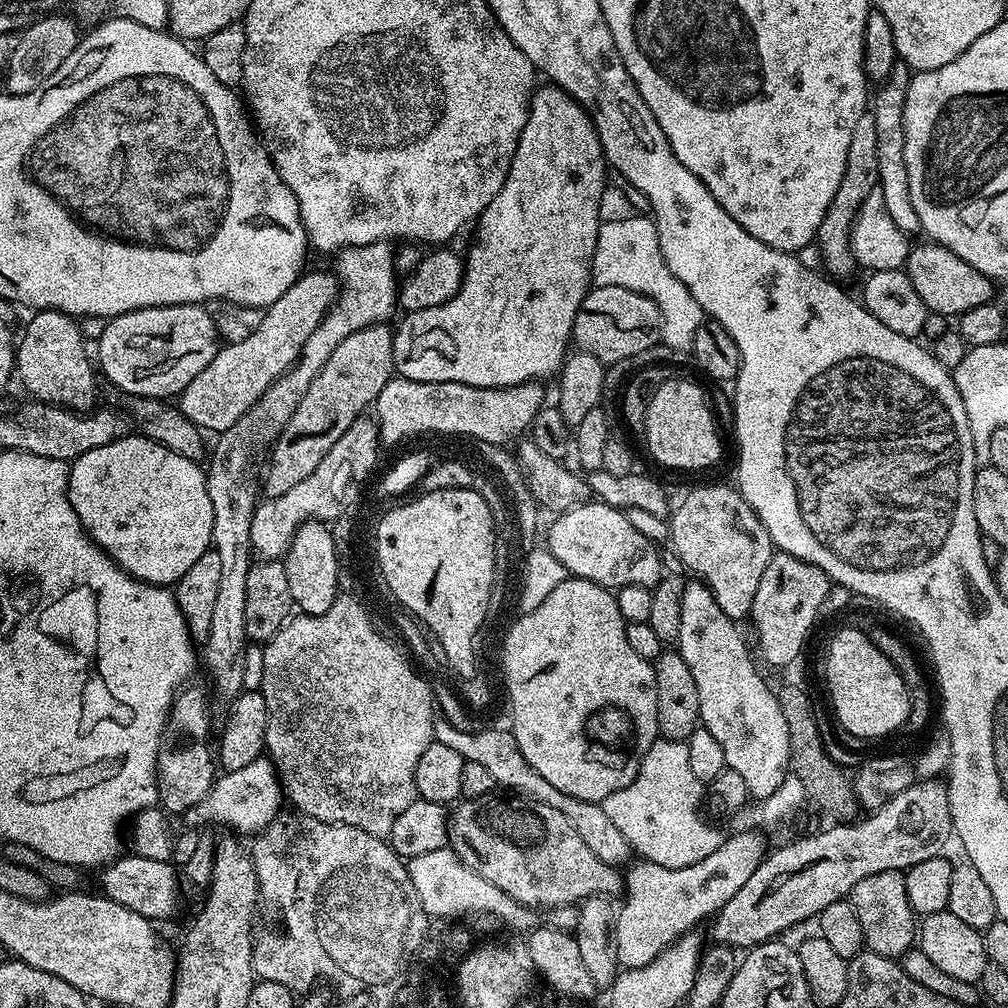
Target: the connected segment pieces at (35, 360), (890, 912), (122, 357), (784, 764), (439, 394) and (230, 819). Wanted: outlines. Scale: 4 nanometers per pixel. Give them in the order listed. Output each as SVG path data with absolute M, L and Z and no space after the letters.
M53 308L36 310L31 313L32 321L24 328L24 333L19 333L16 345L15 375L20 376L24 388L29 392L31 399L45 404L55 404L62 408L71 408L74 412L87 414L97 407L96 401L96 376L94 364L88 361L86 341L80 333L79 323L65 312L59 312Z
M882 870L882 874L862 878L862 882L854 886L850 902L854 906L854 914L858 914L858 923L862 925L867 951L899 961L917 943L918 917L910 906L910 898L906 898L904 872Z
M175 304L174 306L158 306L157 308L143 308L142 310L134 310L127 312L121 316L113 316L106 326L106 334L102 334L102 338L98 342L100 348L100 364L98 360L98 368L104 376L116 388L128 392L129 397L133 396L155 396L157 398L176 398L179 397L182 390L186 390L186 386L190 386L191 380L202 374L202 370L206 370L206 366L210 366L210 362L214 362L214 354L218 347L218 337L216 335L216 327L214 326L214 318L212 313L208 311L204 304Z
M690 580L682 588L681 629L676 641L676 650L686 666L690 667L695 686L698 689L699 714L701 725L721 743L728 768L738 771L749 784L776 784L778 788L790 774L790 736L786 718L776 692L758 672L738 628L739 625L723 614L714 594L702 582Z
M391 378L382 387L374 403L374 419L378 425L381 441L385 445L400 444L411 436L423 432L441 432L444 436L466 436L469 441L507 445L515 436L523 437L529 431L536 415L545 407L544 392L539 383L519 384L513 388L479 388L462 382L414 382L403 378Z
M261 758L250 762L250 766L242 766L242 770L224 772L212 785L206 799L208 816L220 824L229 824L236 834L261 832L270 822L281 815L280 803L285 803L286 797L280 786L280 778L276 775L276 767L271 759Z

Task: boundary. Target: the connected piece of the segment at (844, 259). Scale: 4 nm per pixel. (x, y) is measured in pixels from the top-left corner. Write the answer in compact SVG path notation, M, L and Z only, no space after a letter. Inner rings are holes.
M866 110L862 118L858 118L858 126L854 126L854 135L850 137L850 154L846 156L846 170L842 174L842 182L838 182L838 194L834 194L834 202L826 210L826 218L822 218L822 226L818 226L815 243L820 245L824 259L823 271L829 277L841 278L857 271L858 265L852 253L852 227L856 215L862 210L862 202L870 198L870 194L878 187L878 129L874 126L871 111Z

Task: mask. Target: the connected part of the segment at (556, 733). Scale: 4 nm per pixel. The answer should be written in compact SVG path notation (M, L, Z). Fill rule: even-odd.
M567 578L560 582L553 591L547 595L527 617L521 620L516 628L512 629L512 635L507 639L507 671L508 680L511 684L513 703L516 708L516 724L511 732L518 742L518 750L522 750L522 758L550 782L557 790L562 790L562 794L570 794L570 798L582 798L586 802L599 804L610 794L617 793L638 778L640 768L644 764L644 759L648 751L656 745L660 736L658 726L658 686L656 685L656 669L653 661L641 658L641 656L630 647L630 642L626 638L628 625L624 623L622 614L618 614L618 602L615 595L609 589L595 584L589 580L577 580Z

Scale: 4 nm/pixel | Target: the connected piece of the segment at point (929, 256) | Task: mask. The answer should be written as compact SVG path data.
M923 242L911 249L903 271L907 272L914 290L918 290L918 298L922 298L924 307L929 312L937 312L949 318L959 318L966 310L974 310L974 306L982 306L993 299L994 281L986 274L974 270L962 258L958 258L950 250L935 242Z

